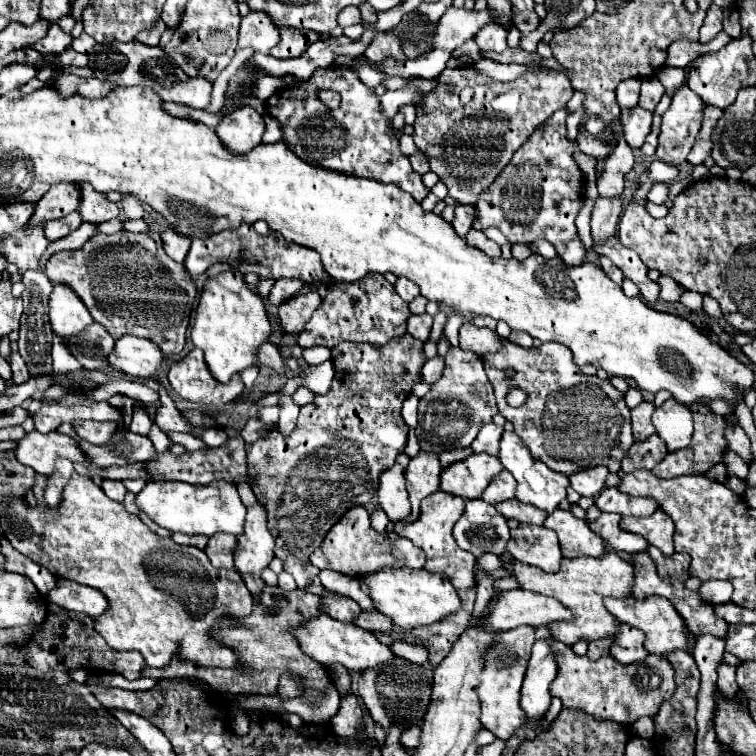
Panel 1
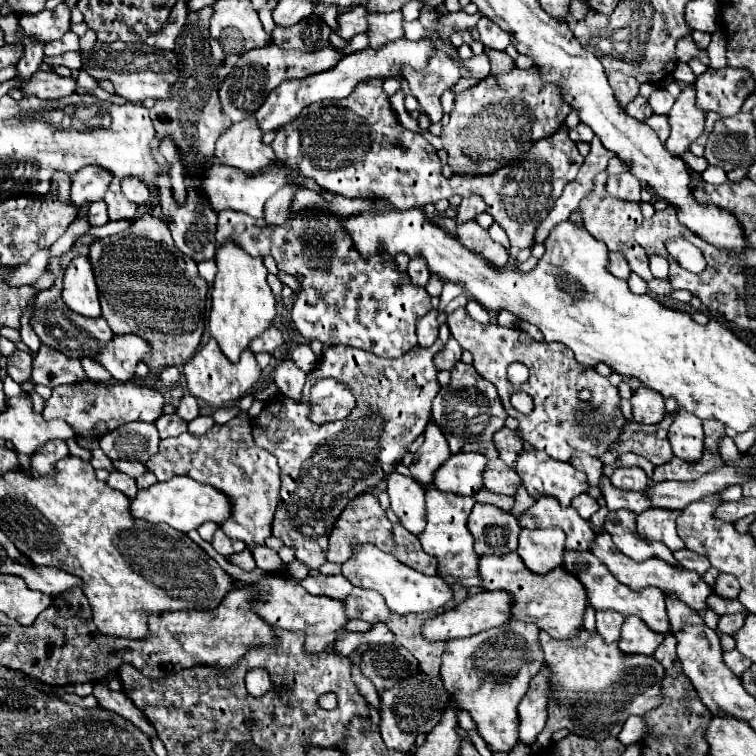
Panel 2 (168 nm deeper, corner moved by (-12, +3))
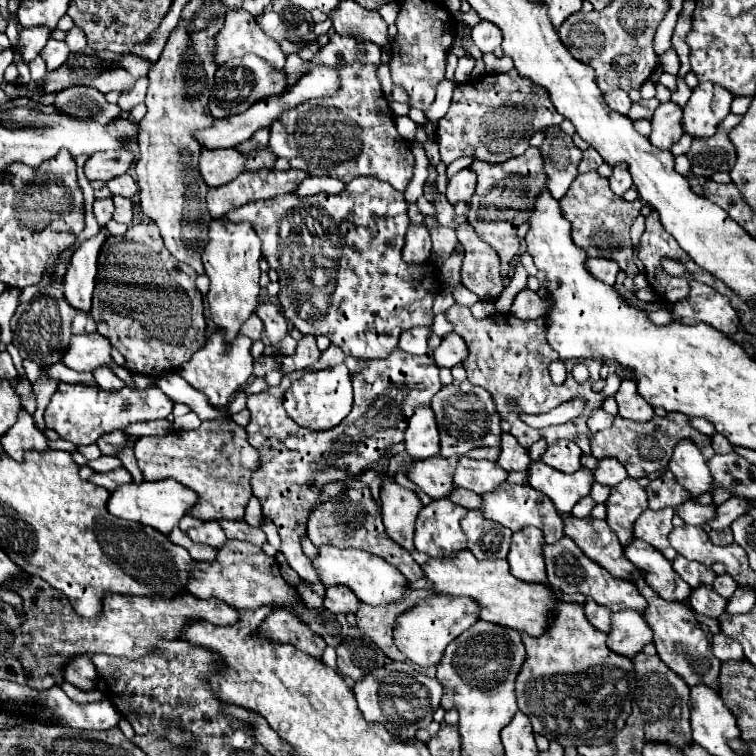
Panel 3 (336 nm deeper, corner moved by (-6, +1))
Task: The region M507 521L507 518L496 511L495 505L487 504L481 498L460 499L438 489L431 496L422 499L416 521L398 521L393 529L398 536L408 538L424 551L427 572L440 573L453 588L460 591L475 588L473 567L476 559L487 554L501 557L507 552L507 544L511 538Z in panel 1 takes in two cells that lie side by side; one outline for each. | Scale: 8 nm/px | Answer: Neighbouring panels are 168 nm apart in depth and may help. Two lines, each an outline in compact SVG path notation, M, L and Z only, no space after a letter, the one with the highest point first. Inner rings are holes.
M438 489L431 496L422 499L420 502L420 514L416 521L405 522L398 521L394 524L394 532L398 536L406 537L408 540L424 551L426 555L425 569L427 572L440 573L445 576L445 579L452 584L457 591L475 588L475 573L473 567L476 563L476 558L469 552L465 552L458 546L454 539L454 525L462 517L465 509L465 499L460 499L458 496L452 496L441 492Z
M481 498L465 500L464 513L454 525L454 539L462 550L476 559L487 554L501 557L507 552L511 538L507 521L496 511L495 505Z

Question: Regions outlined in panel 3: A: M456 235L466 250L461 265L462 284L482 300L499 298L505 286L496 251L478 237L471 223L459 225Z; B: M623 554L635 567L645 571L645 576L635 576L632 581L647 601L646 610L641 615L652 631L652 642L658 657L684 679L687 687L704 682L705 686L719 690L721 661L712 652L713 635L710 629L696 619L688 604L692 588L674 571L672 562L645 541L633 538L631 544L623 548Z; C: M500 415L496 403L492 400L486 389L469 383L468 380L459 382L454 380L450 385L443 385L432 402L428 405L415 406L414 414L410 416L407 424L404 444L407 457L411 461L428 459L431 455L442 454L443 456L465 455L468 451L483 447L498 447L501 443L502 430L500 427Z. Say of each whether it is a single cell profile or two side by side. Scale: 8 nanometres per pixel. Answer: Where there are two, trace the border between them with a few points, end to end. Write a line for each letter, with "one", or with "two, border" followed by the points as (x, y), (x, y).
A: one
B: two, border (644, 576), (643, 578), (663, 598), (687, 603)
C: two, border (428, 404), (433, 410), (438, 429), (439, 453)

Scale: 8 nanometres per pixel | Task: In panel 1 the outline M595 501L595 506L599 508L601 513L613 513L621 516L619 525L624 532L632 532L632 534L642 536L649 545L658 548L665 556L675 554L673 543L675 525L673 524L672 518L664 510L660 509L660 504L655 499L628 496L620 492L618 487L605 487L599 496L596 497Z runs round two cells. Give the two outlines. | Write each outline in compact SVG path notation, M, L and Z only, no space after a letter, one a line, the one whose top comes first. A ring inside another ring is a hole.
M605 487L595 501L595 506L599 508L601 513L613 513L621 517L650 516L660 509L660 504L655 499L624 495L618 490L618 487Z
M656 510L645 517L623 516L619 525L624 532L642 536L649 545L658 548L665 556L675 554L673 543L675 525L664 510Z

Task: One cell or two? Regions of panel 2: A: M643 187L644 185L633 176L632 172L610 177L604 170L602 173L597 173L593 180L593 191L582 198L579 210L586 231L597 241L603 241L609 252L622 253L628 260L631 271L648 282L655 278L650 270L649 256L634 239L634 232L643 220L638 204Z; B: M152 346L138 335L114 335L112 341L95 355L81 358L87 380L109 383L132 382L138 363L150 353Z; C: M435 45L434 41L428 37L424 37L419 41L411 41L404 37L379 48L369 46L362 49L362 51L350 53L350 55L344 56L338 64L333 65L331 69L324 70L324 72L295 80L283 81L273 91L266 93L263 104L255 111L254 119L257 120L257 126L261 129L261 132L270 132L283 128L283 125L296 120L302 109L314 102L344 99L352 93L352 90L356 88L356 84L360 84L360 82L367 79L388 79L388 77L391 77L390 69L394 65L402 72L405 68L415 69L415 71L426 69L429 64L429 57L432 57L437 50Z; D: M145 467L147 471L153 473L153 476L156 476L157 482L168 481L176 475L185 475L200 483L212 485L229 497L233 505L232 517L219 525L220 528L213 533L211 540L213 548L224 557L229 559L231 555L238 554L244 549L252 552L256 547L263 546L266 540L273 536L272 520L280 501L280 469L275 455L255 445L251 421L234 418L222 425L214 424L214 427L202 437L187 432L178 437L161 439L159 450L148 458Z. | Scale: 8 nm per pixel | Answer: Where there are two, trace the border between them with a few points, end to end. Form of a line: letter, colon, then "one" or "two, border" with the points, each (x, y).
A: two, border (608, 176), (604, 189), (609, 194), (622, 200), (637, 202)
B: two, border (93, 359), (108, 371), (112, 380)
C: one
D: two, border (220, 528), (231, 538), (241, 540), (247, 548)

